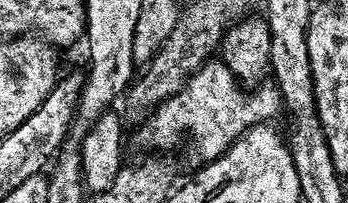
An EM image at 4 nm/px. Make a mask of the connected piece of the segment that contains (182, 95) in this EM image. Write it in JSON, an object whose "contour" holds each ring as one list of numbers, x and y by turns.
{"contour":[[211,60,206,65,195,70,194,75,186,81,184,88,176,92,168,100,159,102,153,111,145,115,142,131,138,134,138,142,142,146,174,146,178,142,181,134,190,134,190,150,199,159,199,163,205,164,214,162,223,154,229,146,236,141,251,126,269,123,270,118,274,118,283,109,282,94,277,86,273,84,262,84,245,98,242,95,243,87,239,79,234,77,233,72,226,67,225,62,221,60]]}

